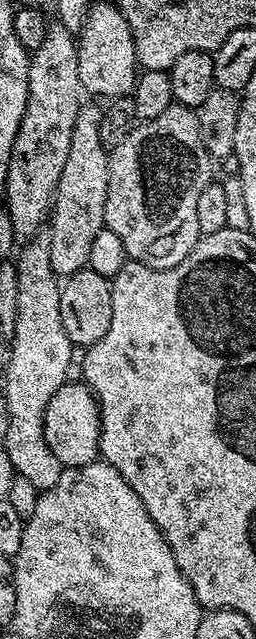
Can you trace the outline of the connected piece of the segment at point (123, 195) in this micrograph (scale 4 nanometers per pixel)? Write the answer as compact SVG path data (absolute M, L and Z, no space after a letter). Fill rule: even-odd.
M178 103L169 106L160 116L147 119L133 130L115 150L109 151L108 196L104 200L105 229L116 232L124 244L124 252L131 262L139 262L148 268L172 268L192 252L198 243L196 204L200 192L212 181L212 159L200 140L197 113Z

